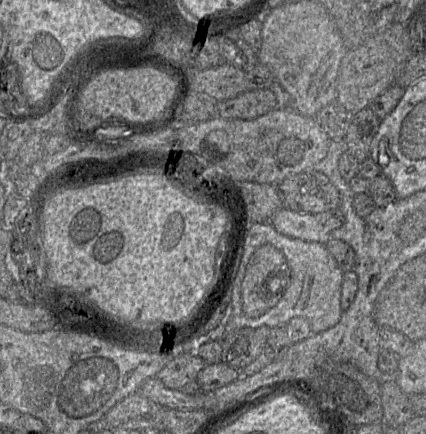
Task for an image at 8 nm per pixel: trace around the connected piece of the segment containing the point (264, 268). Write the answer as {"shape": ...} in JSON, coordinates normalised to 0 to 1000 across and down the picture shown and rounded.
{"shape":[[[617,562],[606,569],[585,597],[566,657],[570,721],[582,730],[608,730],[643,705],[657,687],[657,675],[636,682],[622,671],[622,650],[641,634],[662,638],[669,631],[671,597],[667,585],[636,562]]]}

